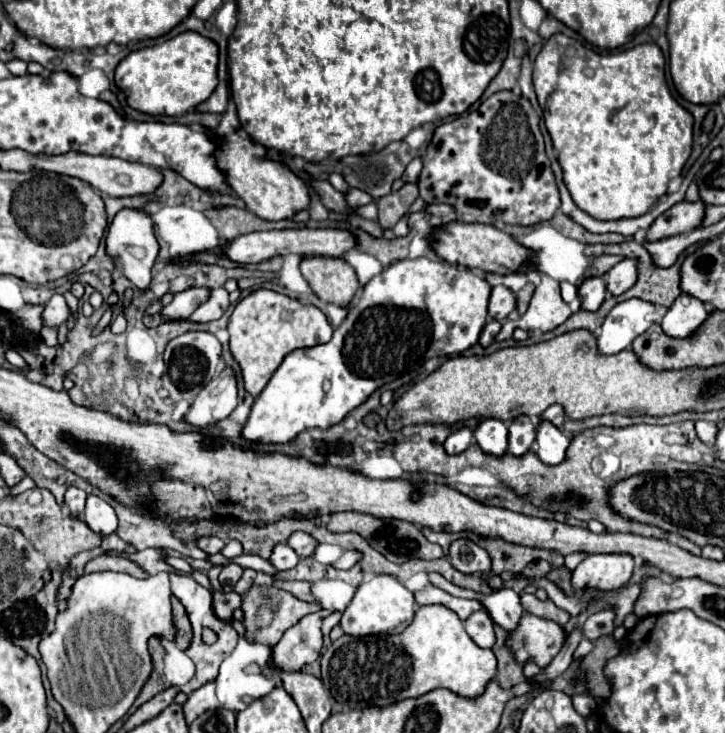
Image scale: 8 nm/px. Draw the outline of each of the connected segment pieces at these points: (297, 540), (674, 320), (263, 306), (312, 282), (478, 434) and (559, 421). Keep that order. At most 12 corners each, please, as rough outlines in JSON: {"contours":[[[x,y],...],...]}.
{"contours":[[[295,531],[287,545],[299,557],[311,557],[317,543],[309,533]],[[681,293],[663,317],[663,331],[691,337],[705,321],[705,303]],[[267,289],[231,313],[251,397],[291,351],[333,335],[317,307]],[[305,257],[301,273],[321,301],[347,307],[359,289],[343,259]],[[485,419],[475,429],[481,451],[507,455],[507,425]],[[551,405],[539,419],[551,421],[555,427],[563,427],[565,413],[561,405]]]}

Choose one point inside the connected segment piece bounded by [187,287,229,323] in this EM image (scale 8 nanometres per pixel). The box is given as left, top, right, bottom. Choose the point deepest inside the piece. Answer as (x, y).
(216, 305)

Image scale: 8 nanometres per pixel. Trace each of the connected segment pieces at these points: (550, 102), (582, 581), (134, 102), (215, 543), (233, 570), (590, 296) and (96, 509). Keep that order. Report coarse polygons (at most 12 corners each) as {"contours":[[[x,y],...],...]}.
{"contours":[[[553,35],[533,67],[565,185],[645,215],[693,117],[655,43]],[[587,555],[571,575],[583,589],[617,591],[633,573],[631,555]],[[195,31],[129,53],[127,105],[181,117],[217,85],[217,45]],[[201,537],[197,547],[207,555],[215,555],[223,549],[223,539]],[[227,563],[219,575],[225,589],[239,581],[243,569],[235,563]],[[601,277],[583,281],[579,287],[581,309],[597,311],[605,299]],[[87,497],[85,523],[101,537],[117,531],[113,507]]]}

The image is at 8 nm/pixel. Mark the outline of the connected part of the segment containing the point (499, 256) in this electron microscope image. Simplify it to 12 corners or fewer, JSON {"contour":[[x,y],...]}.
{"contour":[[445,223],[435,251],[451,265],[517,273],[533,251],[481,223]]}

